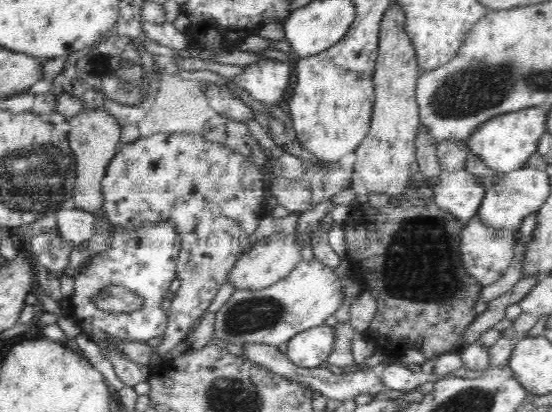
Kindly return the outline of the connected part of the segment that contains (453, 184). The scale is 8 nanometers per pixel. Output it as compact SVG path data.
M466 170L455 172L455 174L444 174L440 177L440 183L434 188L434 199L439 208L450 212L455 216L459 223L467 226L468 222L478 216L481 203L485 198L486 191L475 183L475 179L471 178Z

